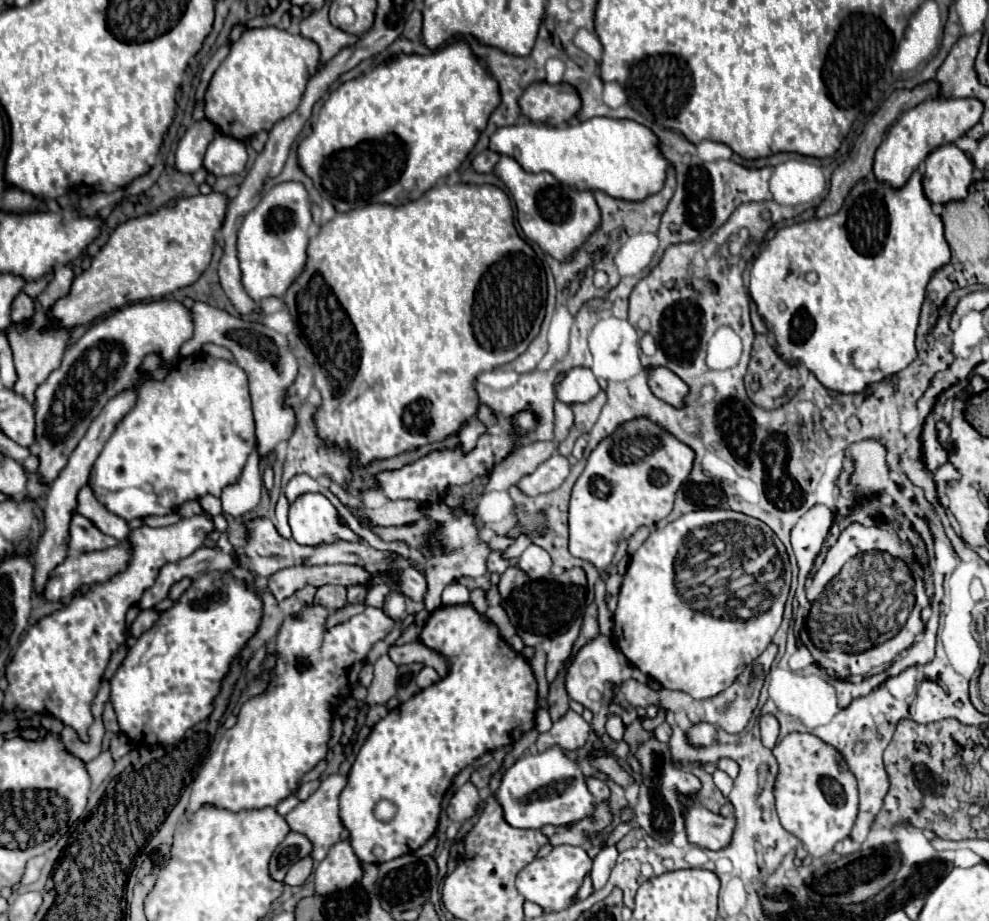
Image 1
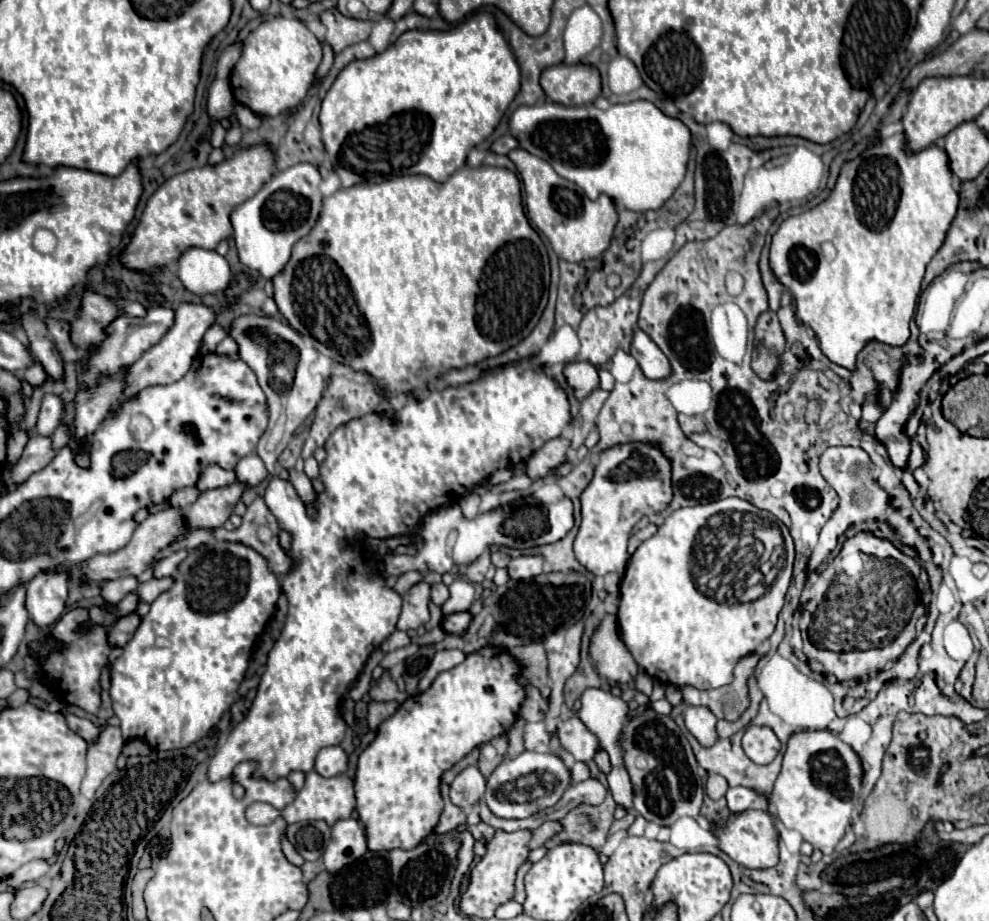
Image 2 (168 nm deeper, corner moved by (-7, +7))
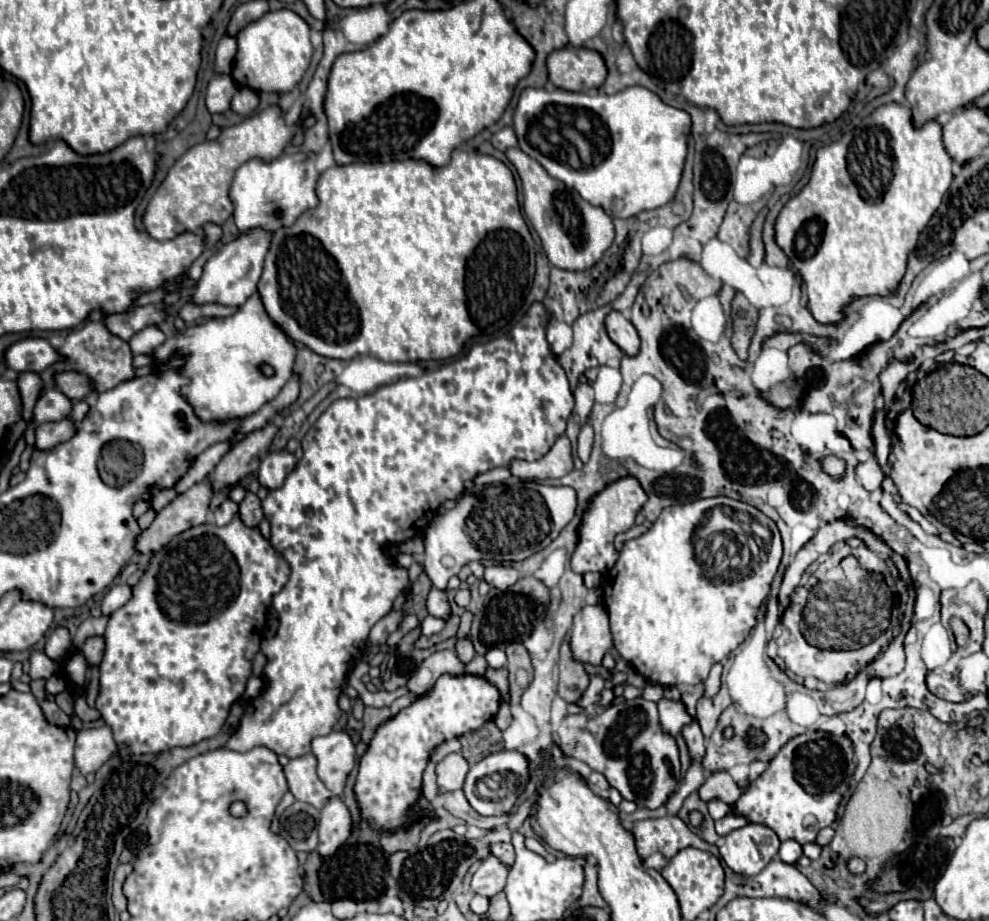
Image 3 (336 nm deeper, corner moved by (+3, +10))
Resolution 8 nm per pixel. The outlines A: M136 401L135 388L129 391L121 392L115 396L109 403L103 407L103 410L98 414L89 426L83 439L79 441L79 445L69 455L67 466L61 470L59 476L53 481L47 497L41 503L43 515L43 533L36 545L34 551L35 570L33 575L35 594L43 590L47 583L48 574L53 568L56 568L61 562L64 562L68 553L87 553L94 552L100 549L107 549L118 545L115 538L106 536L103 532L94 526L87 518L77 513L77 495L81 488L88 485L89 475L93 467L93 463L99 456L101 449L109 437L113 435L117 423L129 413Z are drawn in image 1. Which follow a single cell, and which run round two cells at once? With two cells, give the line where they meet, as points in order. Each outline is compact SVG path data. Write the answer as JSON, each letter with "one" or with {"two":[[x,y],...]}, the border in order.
{"A":{"two":[[78,513],[70,520],[69,524],[69,551]]}}

